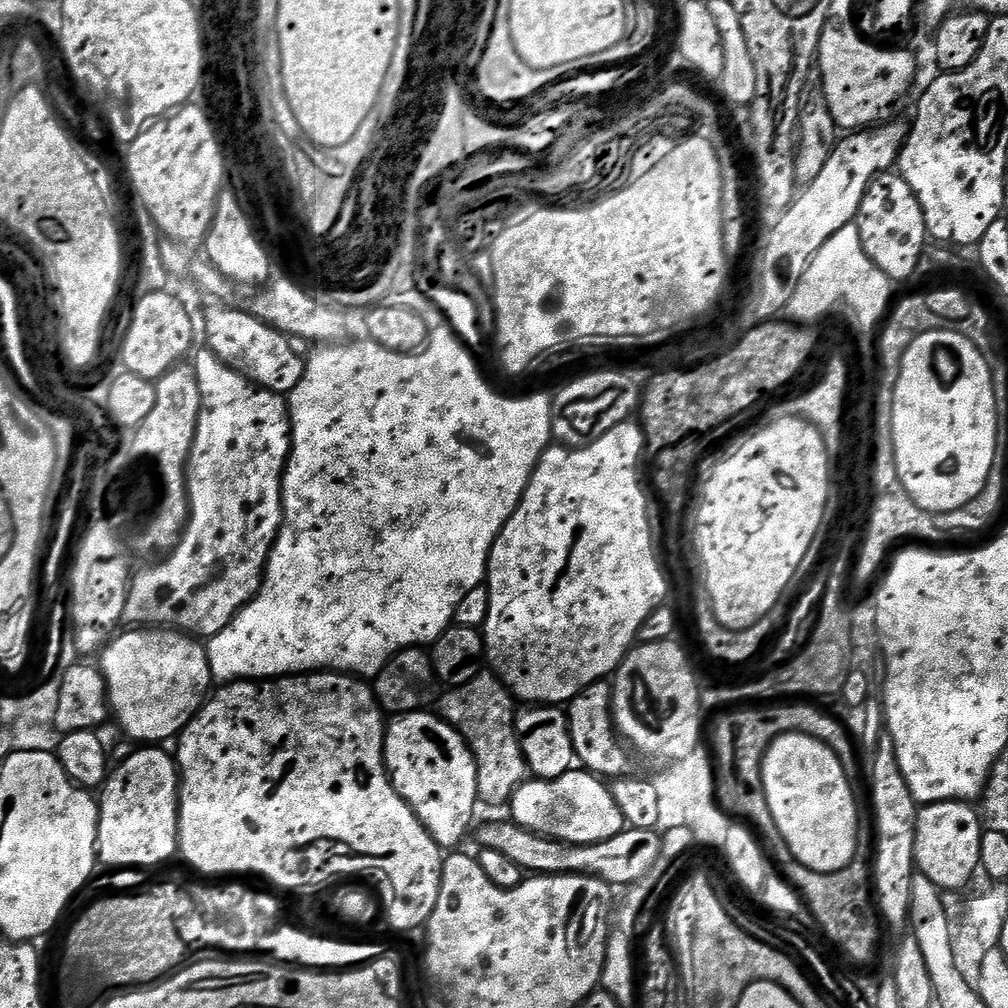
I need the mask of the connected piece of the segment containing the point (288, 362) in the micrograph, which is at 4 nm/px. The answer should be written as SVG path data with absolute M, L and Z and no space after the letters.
M212 308L204 316L206 347L226 366L241 372L251 384L267 392L290 394L304 373L305 357L292 349L293 341L278 329L270 327L252 315L236 308Z

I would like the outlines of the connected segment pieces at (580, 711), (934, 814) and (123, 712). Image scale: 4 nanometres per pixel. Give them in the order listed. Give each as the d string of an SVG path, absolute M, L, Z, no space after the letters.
M608 680L594 682L571 700L566 711L568 724L572 728L572 745L576 751L577 761L587 771L601 778L625 775L629 771L629 749L618 735L616 721L612 718L612 684Z
M943 800L937 804L923 805L917 814L916 841L914 842L915 867L918 869L919 875L928 878L940 890L960 888L963 884L970 883L976 868L978 872L981 867L980 843L984 834L985 830L981 825L981 813L971 803L963 800Z
M160 626L124 631L128 632L122 633L117 640L109 639L98 656L98 667L104 674L104 684L108 688L111 715L130 739L140 740L136 742L148 746L159 745L164 742L160 740L168 740L171 736L172 739L179 737L185 726L204 707L214 684L207 647L199 639L179 630L165 630Z

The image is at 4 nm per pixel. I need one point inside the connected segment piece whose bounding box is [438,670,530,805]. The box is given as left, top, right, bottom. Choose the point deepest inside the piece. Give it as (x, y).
(483, 711)

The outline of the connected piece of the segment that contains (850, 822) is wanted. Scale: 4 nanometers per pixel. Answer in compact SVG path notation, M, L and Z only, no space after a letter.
M801 731L785 732L769 744L772 745L760 768L760 780L764 783L762 794L770 806L770 814L774 814L774 822L784 839L787 855L792 855L795 863L806 866L812 872L837 872L850 866L860 847L862 813L856 809L856 796L844 773L843 762L836 757L837 749Z

